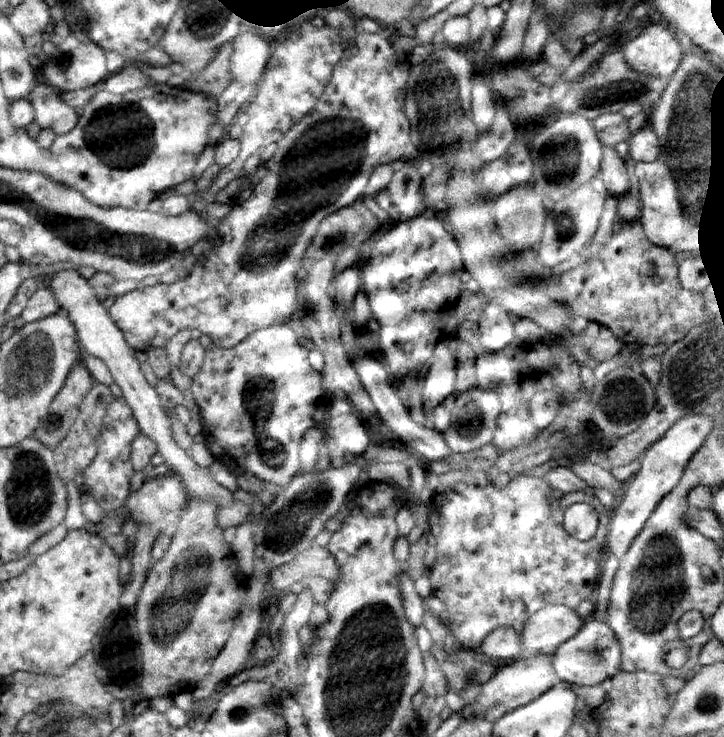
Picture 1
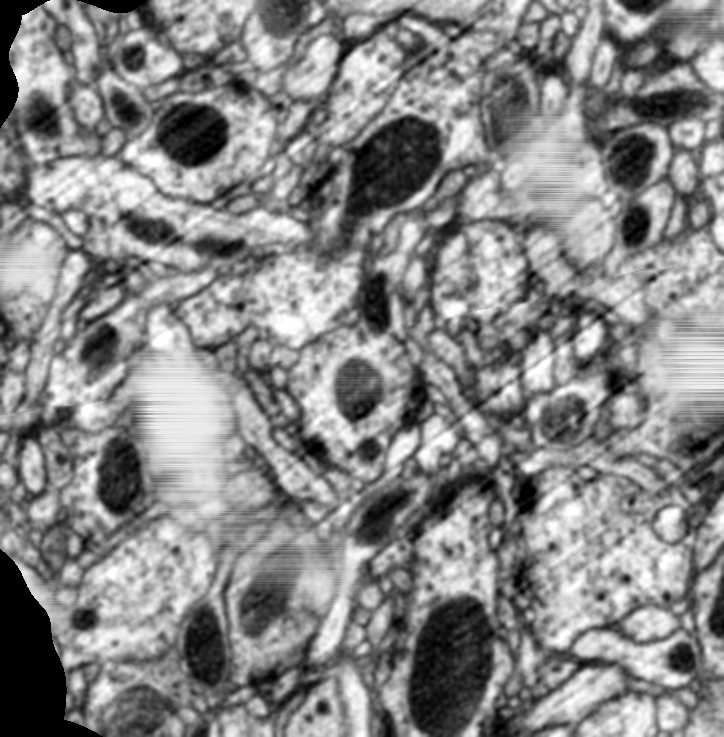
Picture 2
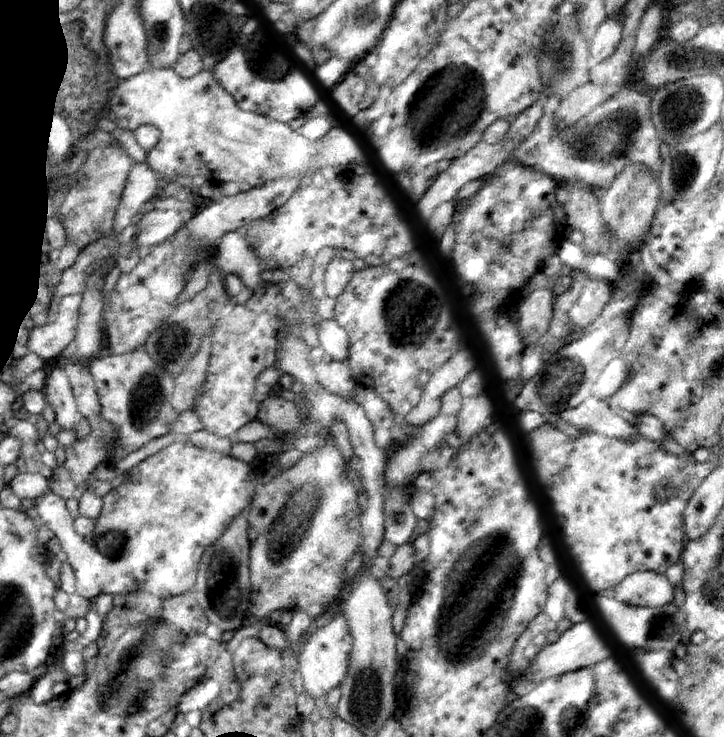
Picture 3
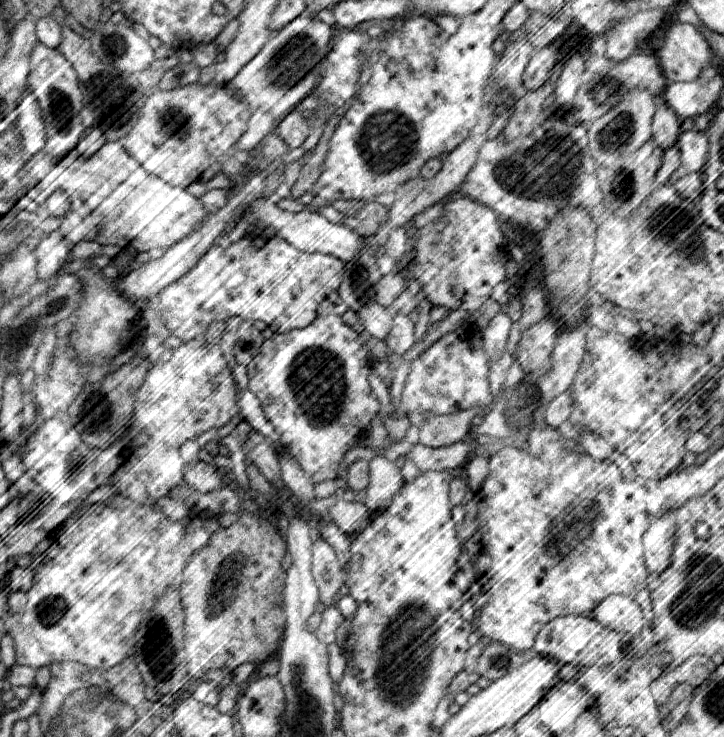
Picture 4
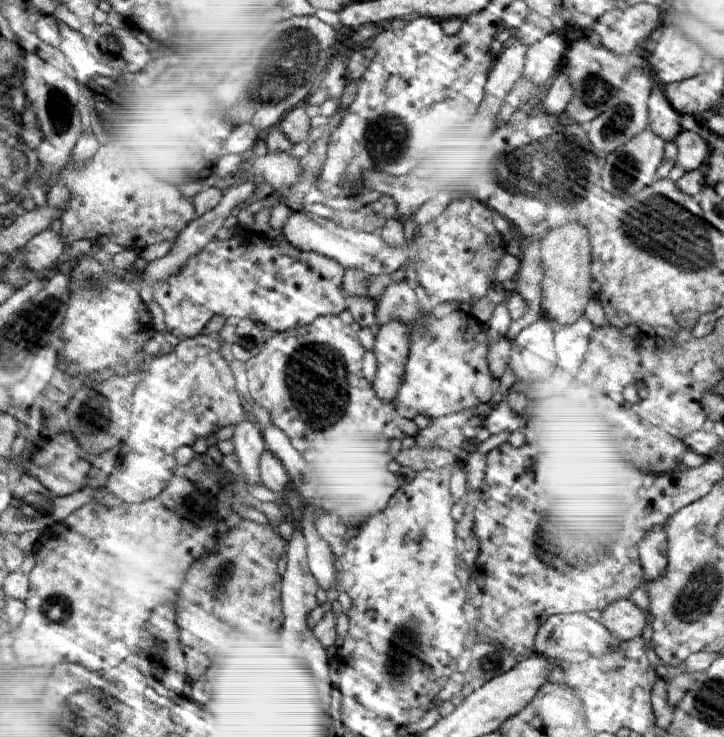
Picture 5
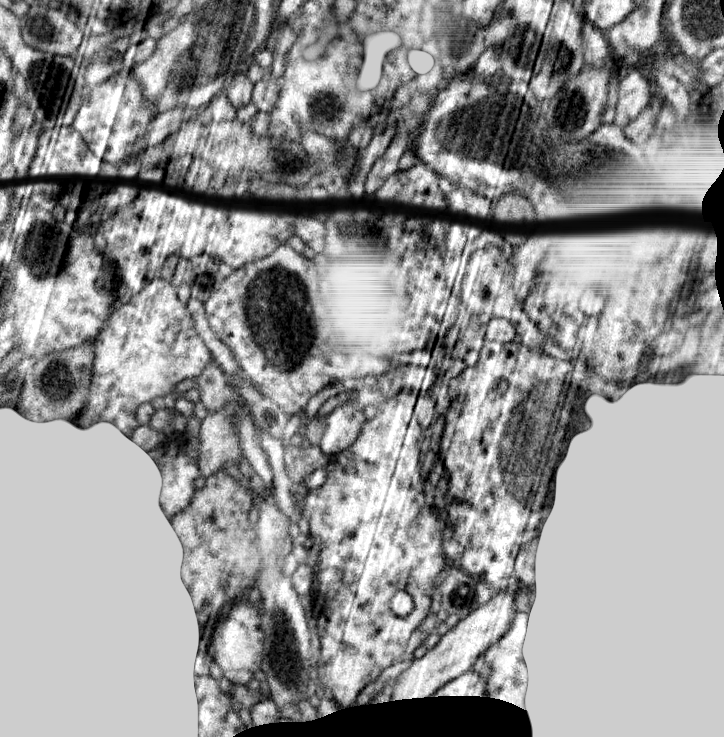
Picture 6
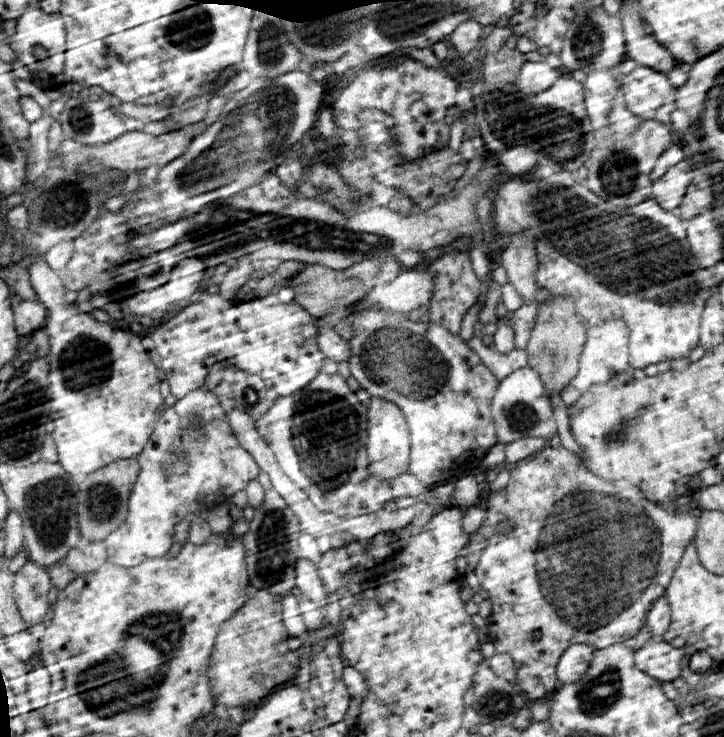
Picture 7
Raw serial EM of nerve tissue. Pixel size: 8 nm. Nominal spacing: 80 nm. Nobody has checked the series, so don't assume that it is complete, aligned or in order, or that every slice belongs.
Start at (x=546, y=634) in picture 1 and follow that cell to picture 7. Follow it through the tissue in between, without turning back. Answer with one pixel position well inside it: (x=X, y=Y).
(x=661, y=661)

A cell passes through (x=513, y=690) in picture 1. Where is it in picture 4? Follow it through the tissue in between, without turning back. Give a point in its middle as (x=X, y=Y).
(x=507, y=700)

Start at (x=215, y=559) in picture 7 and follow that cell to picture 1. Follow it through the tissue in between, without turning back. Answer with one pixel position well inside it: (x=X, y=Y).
(x=42, y=622)

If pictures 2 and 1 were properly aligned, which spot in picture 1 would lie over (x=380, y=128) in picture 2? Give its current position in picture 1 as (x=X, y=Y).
(x=307, y=126)

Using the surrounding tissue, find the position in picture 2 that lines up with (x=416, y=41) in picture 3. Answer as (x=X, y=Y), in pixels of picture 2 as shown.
(x=363, y=97)

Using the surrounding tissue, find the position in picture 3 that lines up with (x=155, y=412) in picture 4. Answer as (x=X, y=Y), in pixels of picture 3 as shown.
(x=231, y=345)

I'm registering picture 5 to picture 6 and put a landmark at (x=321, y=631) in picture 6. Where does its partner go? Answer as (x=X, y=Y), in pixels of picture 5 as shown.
(x=339, y=684)

